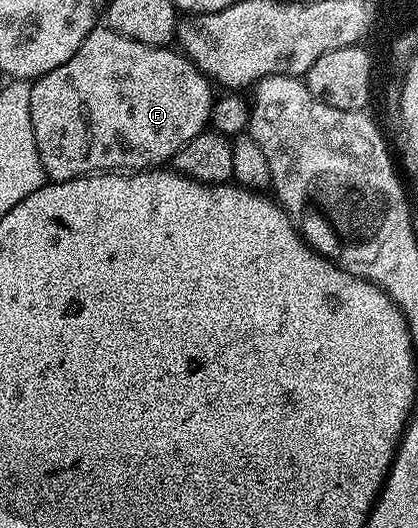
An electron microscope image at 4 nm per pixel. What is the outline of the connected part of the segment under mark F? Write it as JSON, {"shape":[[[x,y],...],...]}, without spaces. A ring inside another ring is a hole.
{"shape":[[[98,25],[83,41],[83,45],[79,45],[79,49],[75,49],[73,56],[63,65],[59,65],[59,69],[51,69],[51,73],[40,75],[38,79],[32,80],[31,129],[35,129],[35,145],[39,149],[39,161],[43,161],[46,176],[55,183],[78,179],[81,175],[113,173],[118,169],[125,173],[136,173],[168,164],[173,156],[179,153],[179,149],[183,149],[183,145],[187,145],[187,141],[191,141],[191,137],[206,130],[215,102],[213,90],[215,87],[209,76],[201,72],[180,50],[169,45],[149,47],[146,43],[123,37],[119,32],[111,30],[108,25]]]}

